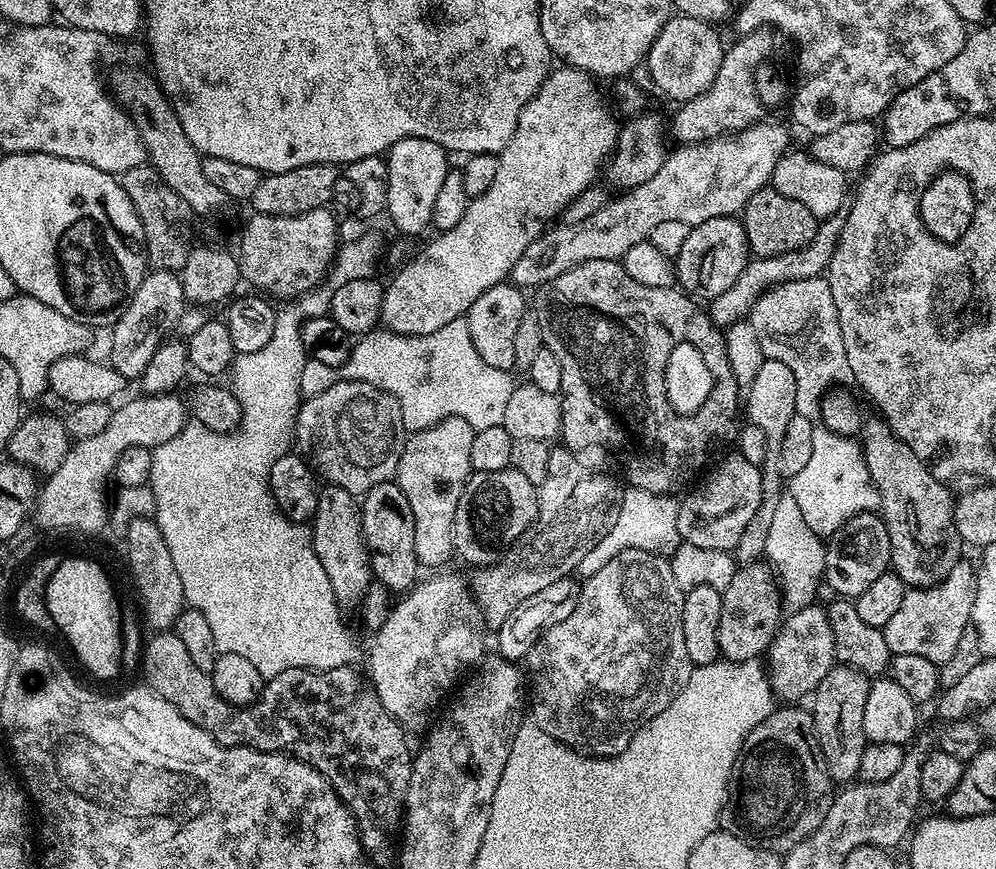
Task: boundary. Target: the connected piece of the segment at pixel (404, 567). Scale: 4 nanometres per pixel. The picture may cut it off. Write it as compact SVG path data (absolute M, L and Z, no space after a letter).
M379 484L363 493L360 521L373 577L393 594L407 593L417 583L418 565L414 554L414 514L410 514L410 502L406 502L399 484Z

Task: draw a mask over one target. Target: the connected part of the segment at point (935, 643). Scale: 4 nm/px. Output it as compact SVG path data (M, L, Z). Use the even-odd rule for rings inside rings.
M961 558L948 577L933 588L908 588L902 606L898 606L894 618L890 618L882 630L892 655L919 654L922 658L930 658L937 666L950 662L958 648L958 640L972 619L976 573L973 561L971 564L968 558Z

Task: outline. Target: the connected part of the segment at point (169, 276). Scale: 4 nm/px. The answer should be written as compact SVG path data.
M149 271L111 325L113 328L110 364L116 368L118 374L124 376L128 382L139 378L146 370L150 358L154 358L154 350L158 350L158 346L173 335L185 307L186 301L179 275L174 272Z

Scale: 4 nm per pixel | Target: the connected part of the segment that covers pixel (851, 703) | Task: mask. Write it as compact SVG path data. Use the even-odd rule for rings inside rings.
M833 666L830 674L822 678L810 700L812 720L816 723L816 737L826 762L826 770L833 782L840 786L855 781L860 775L860 763L866 747L862 717L866 714L869 683L869 677L863 676L858 670Z

